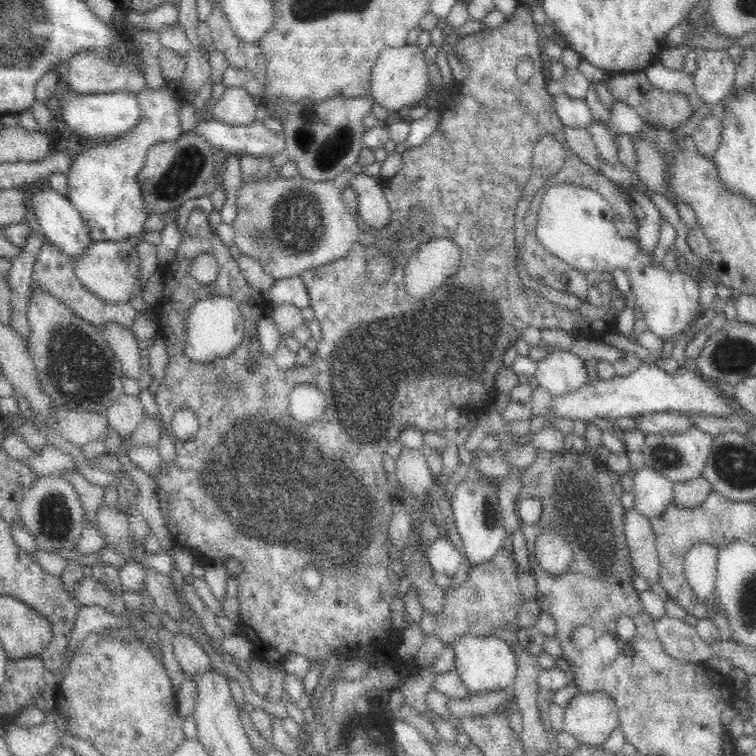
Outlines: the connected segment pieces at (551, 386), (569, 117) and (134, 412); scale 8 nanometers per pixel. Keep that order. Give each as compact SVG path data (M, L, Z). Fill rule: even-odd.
M569 351L547 353L536 361L537 382L552 395L579 387L588 377L585 362Z
M560 92L551 98L552 106L560 122L574 128L585 128L590 120L590 111L584 98L570 97Z
M122 392L108 404L103 415L107 419L108 426L124 437L136 430L143 410L142 403L137 396Z

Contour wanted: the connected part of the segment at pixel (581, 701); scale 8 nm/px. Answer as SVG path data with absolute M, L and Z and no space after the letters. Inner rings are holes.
M606 691L577 692L566 704L563 726L581 744L602 745L619 726L613 696Z

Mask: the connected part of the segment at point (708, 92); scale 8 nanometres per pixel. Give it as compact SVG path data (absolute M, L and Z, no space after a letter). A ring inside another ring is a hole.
M696 49L696 61L694 72L692 75L695 101L697 104L712 104L714 106L720 104L723 96L730 92L735 77L736 59L732 57L726 50L701 50Z

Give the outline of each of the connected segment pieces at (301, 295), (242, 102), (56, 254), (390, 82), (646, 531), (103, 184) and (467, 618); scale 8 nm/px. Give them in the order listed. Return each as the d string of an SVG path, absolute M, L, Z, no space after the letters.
M301 277L277 281L274 289L264 295L264 301L272 305L292 304L299 309L311 307L308 288Z
M240 87L227 88L206 117L230 126L250 126L257 121L256 109L259 105L258 99L247 90Z
M45 243L40 250L36 262L33 266L32 274L32 295L35 295L38 291L49 292L60 303L66 304L76 313L80 318L84 318L90 323L94 323L94 326L99 327L106 321L112 321L118 323L126 328L131 328L137 317L136 308L132 307L129 302L106 302L94 293L90 293L83 285L76 279L74 271L72 271L72 258L63 254L56 246L51 243Z
M418 43L384 49L380 53L370 80L372 81L370 95L374 97L374 102L378 102L386 110L393 111L406 106L415 106L422 98L429 95L428 86L432 86L428 79L428 65L426 52L418 46Z
M636 508L623 514L625 539L636 574L646 578L652 586L658 582L658 559L655 534L650 519Z
M161 86L159 88L146 87L135 94L139 106L139 119L135 125L124 134L103 143L103 138L93 140L88 145L84 145L82 150L78 150L73 157L70 168L66 175L66 198L79 211L80 217L84 220L84 227L88 231L90 242L116 242L122 243L130 238L141 237L145 233L147 220L153 215L149 208L138 176L144 168L146 158L152 146L160 142L176 142L183 135L182 120L180 120L180 109L182 108L182 97L180 91L172 91L170 87Z
M500 549L500 552L478 566L472 566L469 576L462 584L444 589L444 598L437 611L424 611L419 622L421 634L425 638L437 638L442 644L449 645L456 637L464 633L492 635L492 628L501 626L507 628L510 623L516 623L516 613L522 604L523 598L519 591L518 581L515 579L515 566L512 557Z

